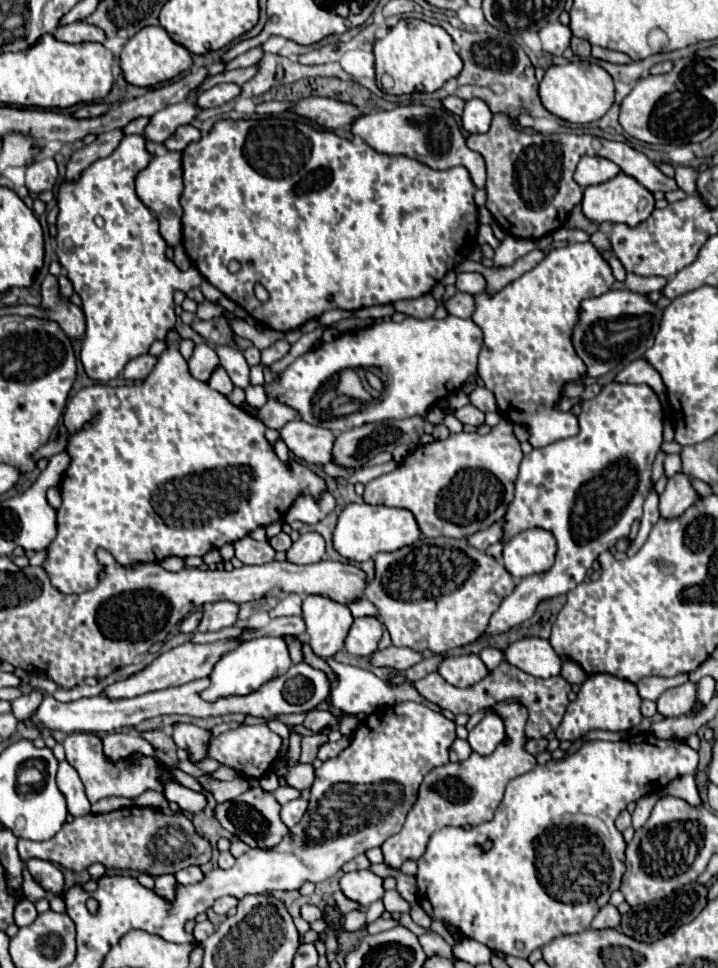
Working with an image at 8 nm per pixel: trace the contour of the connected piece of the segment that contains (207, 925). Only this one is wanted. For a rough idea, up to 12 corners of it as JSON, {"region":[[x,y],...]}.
{"region":[[209,920],[195,926],[195,938],[207,940],[215,932]]}

